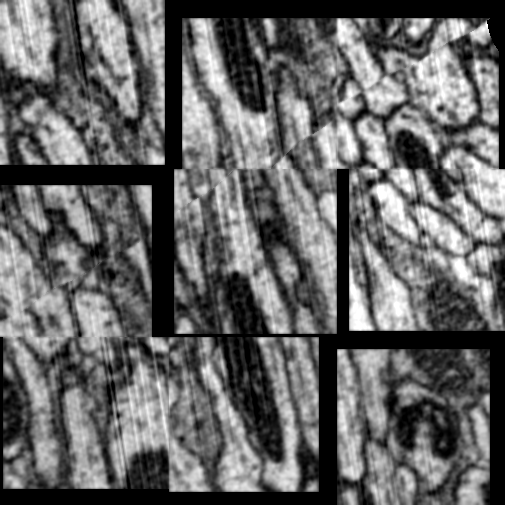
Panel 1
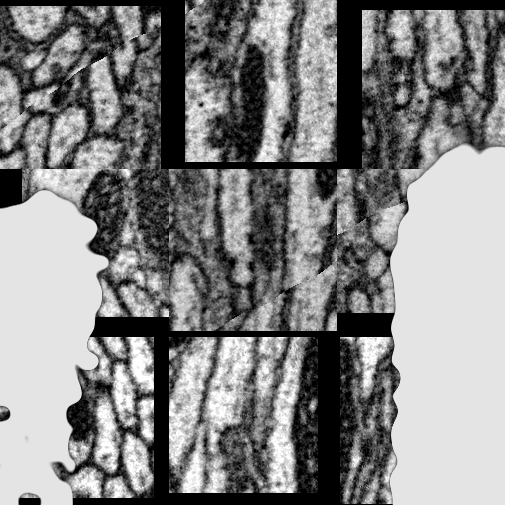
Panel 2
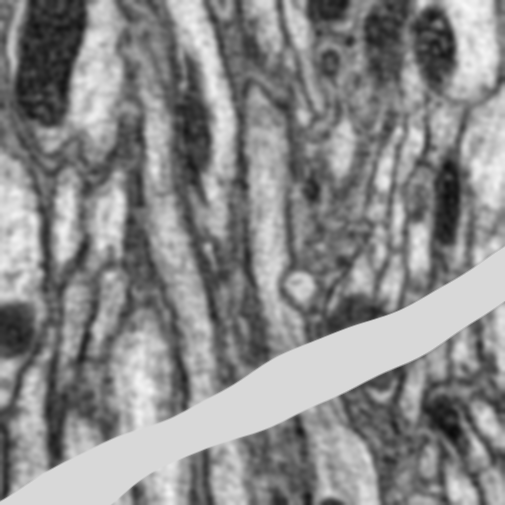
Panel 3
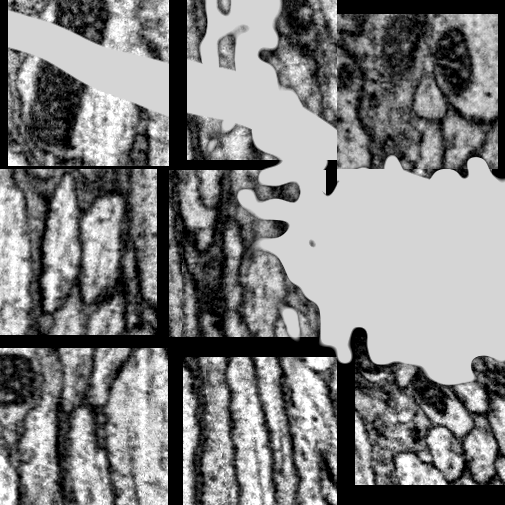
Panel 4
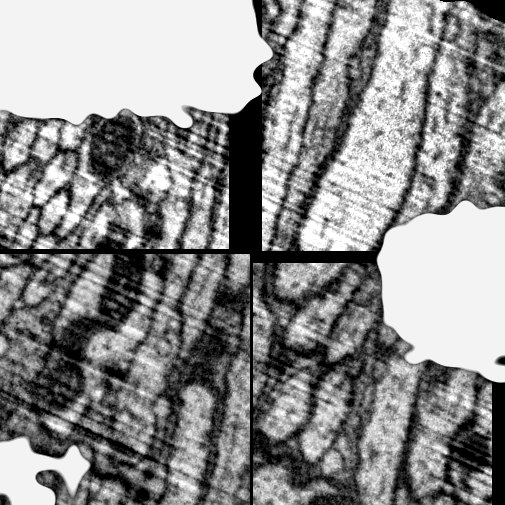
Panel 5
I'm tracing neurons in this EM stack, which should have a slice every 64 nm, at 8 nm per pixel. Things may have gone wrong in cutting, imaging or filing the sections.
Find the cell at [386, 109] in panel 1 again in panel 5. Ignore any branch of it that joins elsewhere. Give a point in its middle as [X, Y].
[15, 148]

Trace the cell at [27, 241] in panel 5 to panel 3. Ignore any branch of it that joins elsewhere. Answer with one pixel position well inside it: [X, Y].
[397, 218]

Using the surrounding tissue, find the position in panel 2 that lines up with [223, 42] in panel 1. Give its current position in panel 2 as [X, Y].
[259, 122]

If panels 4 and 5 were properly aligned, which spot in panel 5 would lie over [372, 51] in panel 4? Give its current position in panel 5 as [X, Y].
[30, 400]

